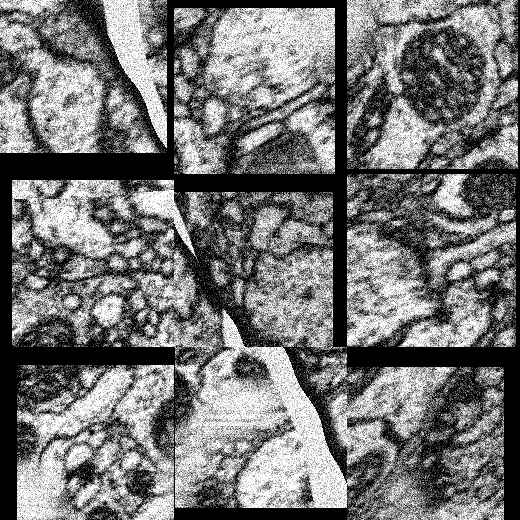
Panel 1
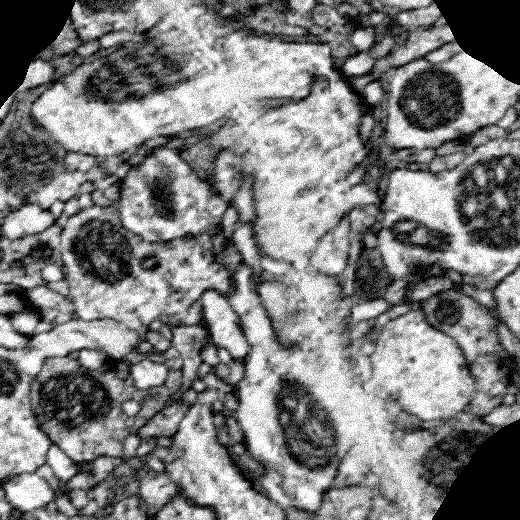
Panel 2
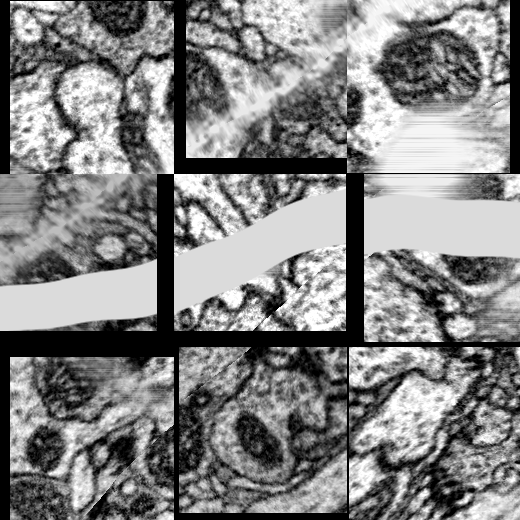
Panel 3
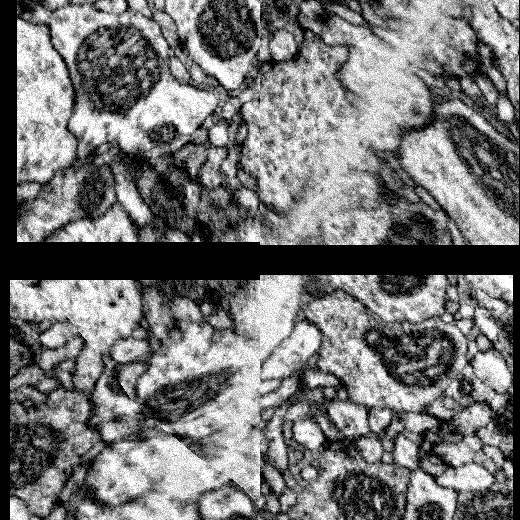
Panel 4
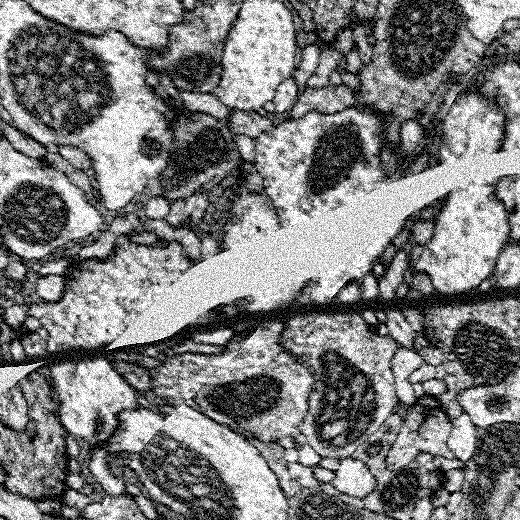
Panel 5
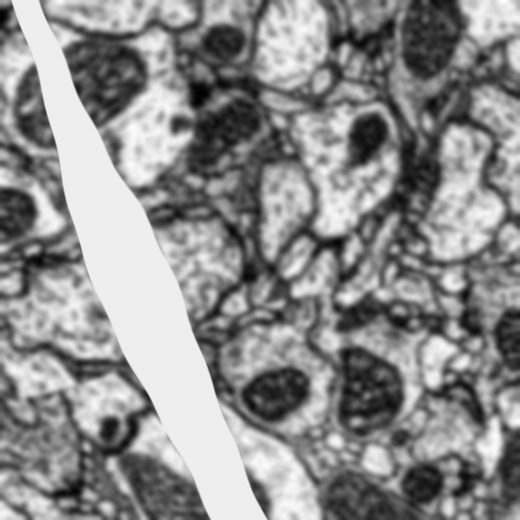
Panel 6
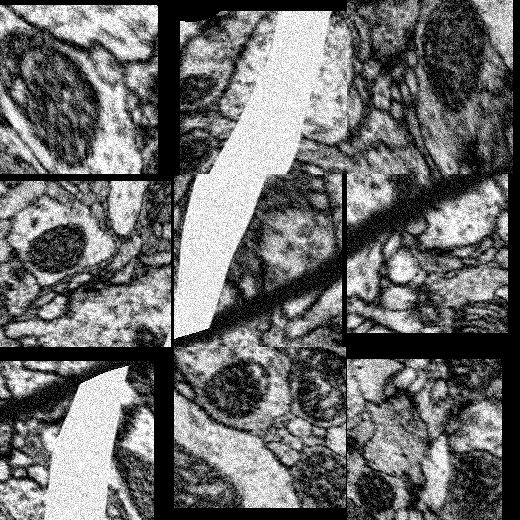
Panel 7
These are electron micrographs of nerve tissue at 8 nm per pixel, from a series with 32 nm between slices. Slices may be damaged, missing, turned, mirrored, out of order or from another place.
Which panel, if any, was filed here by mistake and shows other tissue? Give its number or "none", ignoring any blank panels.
none

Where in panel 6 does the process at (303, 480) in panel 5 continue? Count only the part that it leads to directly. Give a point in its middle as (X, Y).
(329, 458)

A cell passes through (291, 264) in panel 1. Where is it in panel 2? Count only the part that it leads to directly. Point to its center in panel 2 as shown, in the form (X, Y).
(298, 167)

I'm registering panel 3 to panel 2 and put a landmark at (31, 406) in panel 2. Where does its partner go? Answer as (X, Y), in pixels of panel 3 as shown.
(45, 400)

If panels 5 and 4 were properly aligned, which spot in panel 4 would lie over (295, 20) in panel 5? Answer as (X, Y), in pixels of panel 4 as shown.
(14, 321)

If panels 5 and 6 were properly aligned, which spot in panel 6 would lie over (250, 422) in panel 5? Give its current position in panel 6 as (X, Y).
(281, 417)

